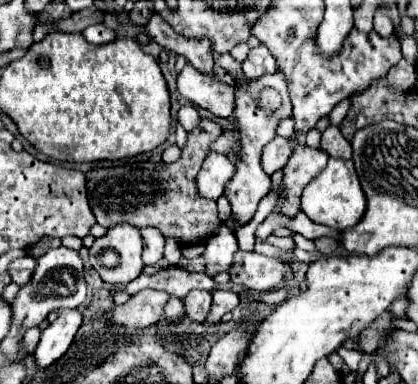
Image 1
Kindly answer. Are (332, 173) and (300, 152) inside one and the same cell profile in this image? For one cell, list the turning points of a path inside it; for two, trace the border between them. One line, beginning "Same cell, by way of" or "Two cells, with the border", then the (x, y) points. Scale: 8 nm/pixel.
Two cells, with the border (298, 199), (307, 187), (307, 184), (314, 180), (315, 176), (318, 176), (323, 171), (323, 168), (327, 166), (330, 157)

